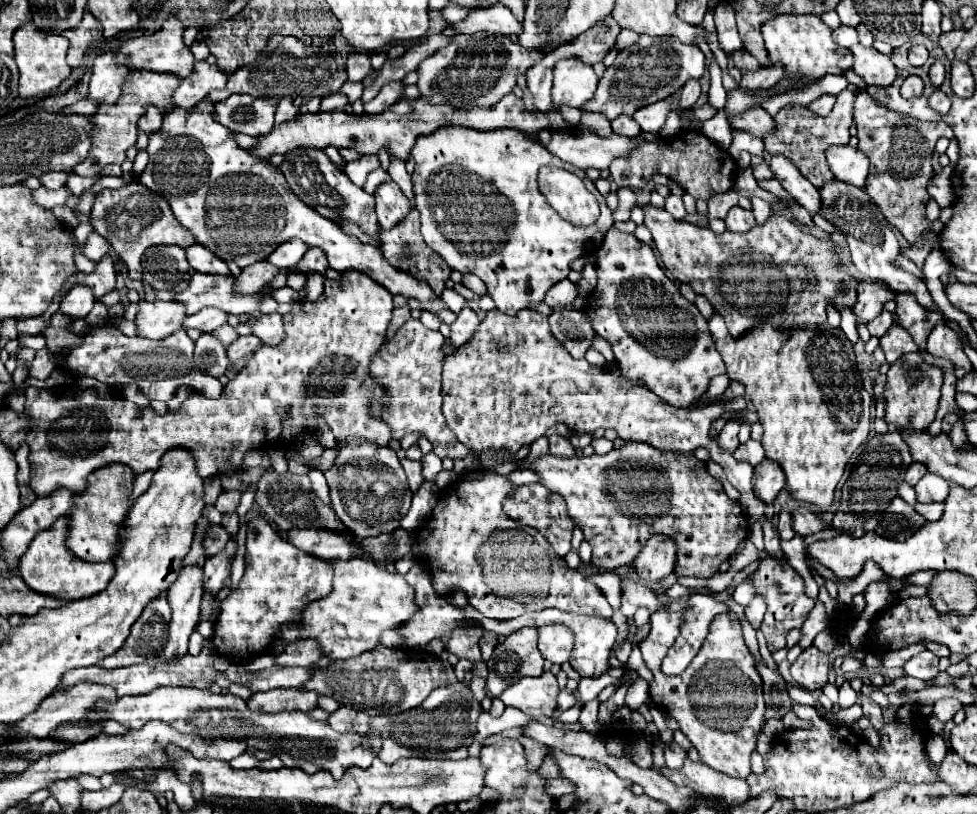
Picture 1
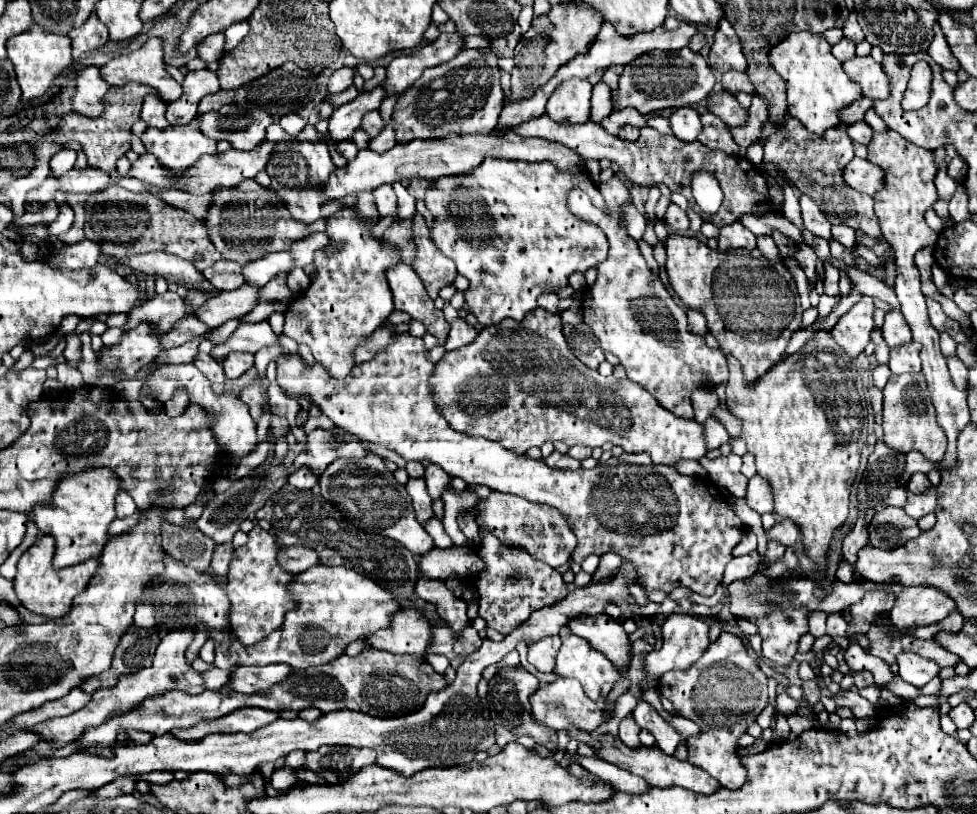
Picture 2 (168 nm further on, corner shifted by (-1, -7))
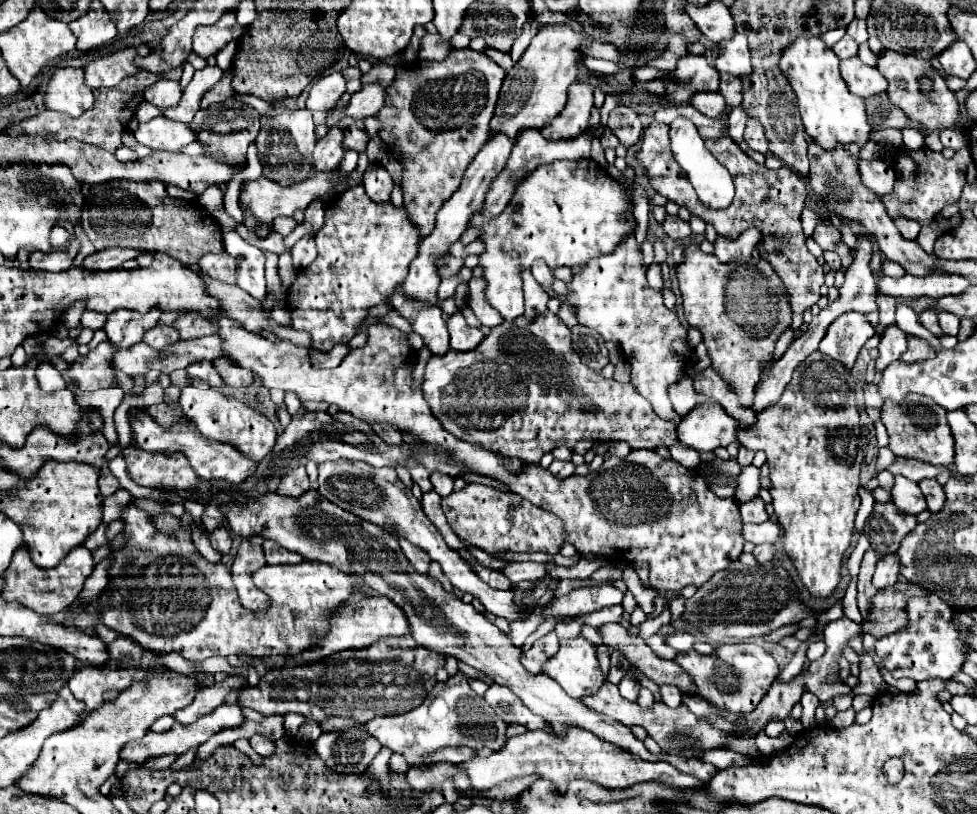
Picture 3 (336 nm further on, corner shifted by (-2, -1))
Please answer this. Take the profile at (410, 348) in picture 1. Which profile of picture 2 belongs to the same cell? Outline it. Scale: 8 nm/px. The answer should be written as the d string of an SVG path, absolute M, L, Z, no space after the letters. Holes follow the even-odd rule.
M407 332L395 334L395 336L393 336L393 342L391 342L387 348L383 348L383 350L377 354L377 358L373 358L373 360L361 364L361 366L355 366L355 368L351 370L351 374L349 374L347 378L343 378L343 380L333 378L333 376L331 376L321 364L317 364L317 362L315 362L313 366L307 366L305 360L303 360L299 354L287 354L287 356L279 356L279 360L277 360L277 384L279 384L279 388L283 390L283 394L287 394L287 396L291 396L291 398L311 400L327 418L333 420L333 424L335 424L337 428L343 428L343 430L347 430L347 432L351 432L351 434L355 434L355 436L359 436L359 438L363 438L363 440L367 440L367 442L381 444L381 446L385 446L385 448L397 452L397 454L403 456L405 460L419 460L419 462L429 460L429 462L441 466L451 478L459 476L459 478L463 478L467 484L485 484L485 486L489 486L491 490L497 490L497 492L507 492L507 494L515 494L515 496L527 498L529 502L539 502L539 504L549 504L549 506L553 506L555 510L559 510L559 512L563 514L563 518L567 520L567 524L571 526L571 530L573 530L575 536L577 536L577 546L575 546L575 552L573 552L573 556L571 556L577 564L583 562L583 558L589 556L589 554L603 556L603 554L607 554L607 552L615 552L615 554L619 554L619 556L623 556L625 560L629 560L629 562L635 564L635 570L637 570L637 576L639 576L639 584L641 584L645 590L649 590L649 592L651 592L651 590L671 592L673 588L683 586L683 588L689 588L689 590L693 590L693 592L697 592L697 594L701 594L701 596L713 596L713 592L717 590L717 586L719 586L721 580L723 580L723 572L725 572L727 562L733 558L731 552L733 552L733 548L739 544L739 540L741 540L741 536L743 536L743 530L745 530L743 524L741 524L741 520L735 516L735 512L731 510L731 506L729 506L729 502L725 500L725 496L721 496L721 490L719 490L717 486L713 486L713 484L701 484L701 482L697 484L693 478L677 474L671 466L657 466L657 464L653 464L653 462L647 458L647 454L627 454L627 452L625 452L625 454L621 454L619 458L613 456L613 458L609 458L607 462L597 464L593 470L579 468L579 470L571 472L571 470L553 470L553 468L549 468L543 460L531 460L531 458L519 456L519 454L515 454L515 452L503 448L503 446L497 444L497 442L491 442L491 440L485 440L485 438L463 436L463 434L459 434L459 432L455 432L455 430L449 428L447 420L443 420L443 416L439 414L439 410L435 408L435 404L433 404L433 400L431 400L431 392L429 392L429 388L427 388L427 380L429 380L429 376L431 376L431 372L433 372L433 364L425 358L425 354L427 354L427 350L425 350L421 338L413 338L413 336L407 334Z

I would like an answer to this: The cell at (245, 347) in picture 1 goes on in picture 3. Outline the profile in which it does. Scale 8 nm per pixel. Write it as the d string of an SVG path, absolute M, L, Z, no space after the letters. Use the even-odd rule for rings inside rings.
M218 358L214 362L216 370L220 372L224 384L228 386L250 386L254 374L250 370L240 370L240 366L236 366L234 362L228 362L228 358Z

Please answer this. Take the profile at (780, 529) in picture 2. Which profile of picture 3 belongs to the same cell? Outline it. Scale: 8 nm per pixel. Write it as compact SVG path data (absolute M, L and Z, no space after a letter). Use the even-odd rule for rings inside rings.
M762 522L762 524L744 524L744 540L752 544L772 544L782 536L782 528L778 522Z

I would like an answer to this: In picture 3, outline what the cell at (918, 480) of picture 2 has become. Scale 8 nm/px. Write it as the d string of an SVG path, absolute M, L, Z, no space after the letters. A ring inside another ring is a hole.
M922 480L920 484L920 490L924 492L924 496L926 496L926 502L928 502L928 510L930 512L938 512L940 508L942 508L942 504L944 504L944 490L942 490L942 486L936 482L936 480Z

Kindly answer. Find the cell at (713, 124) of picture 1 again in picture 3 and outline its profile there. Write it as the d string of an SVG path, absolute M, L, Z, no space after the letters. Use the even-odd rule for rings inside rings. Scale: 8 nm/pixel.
M676 118L670 124L670 140L672 140L672 154L676 158L676 162L682 166L682 170L686 172L690 184L694 186L698 198L702 204L706 204L708 208L720 210L720 208L728 208L732 204L734 198L734 184L732 184L732 176L730 172L706 150L704 140L700 138L696 126L688 120L688 118Z

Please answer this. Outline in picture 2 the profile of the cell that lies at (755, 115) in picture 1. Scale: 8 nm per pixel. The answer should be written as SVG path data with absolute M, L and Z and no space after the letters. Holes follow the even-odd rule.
M717 92L707 98L707 108L711 114L721 118L727 126L743 126L747 122L747 110L743 110L735 96L727 92Z

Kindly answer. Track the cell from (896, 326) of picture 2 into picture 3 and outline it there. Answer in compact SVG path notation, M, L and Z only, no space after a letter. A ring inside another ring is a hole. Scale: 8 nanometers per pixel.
M890 324L880 338L878 346L880 356L876 360L876 370L884 370L890 362L898 360L900 354L906 350L906 346L908 346L908 334L902 332L896 324Z

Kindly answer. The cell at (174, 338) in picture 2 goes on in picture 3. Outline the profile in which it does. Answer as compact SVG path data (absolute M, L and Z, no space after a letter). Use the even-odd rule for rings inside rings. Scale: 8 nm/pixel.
M154 326L144 334L144 342L154 350L164 350L164 346L170 346L172 342L178 342L178 340L180 340L180 334L176 334L174 326Z

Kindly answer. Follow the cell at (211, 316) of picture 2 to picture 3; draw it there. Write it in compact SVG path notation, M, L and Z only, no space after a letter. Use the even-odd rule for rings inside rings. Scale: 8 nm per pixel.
M180 314L174 326L180 330L182 340L216 334L216 316L200 318L200 314Z

